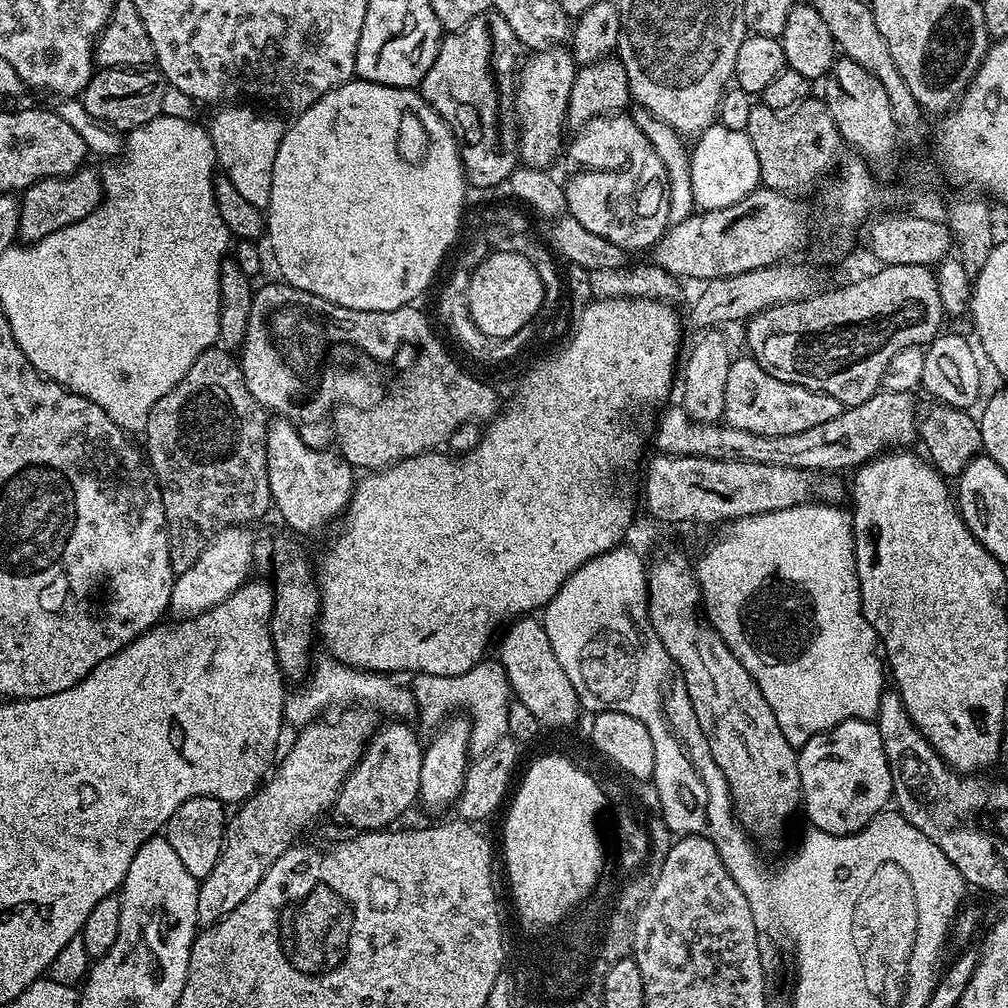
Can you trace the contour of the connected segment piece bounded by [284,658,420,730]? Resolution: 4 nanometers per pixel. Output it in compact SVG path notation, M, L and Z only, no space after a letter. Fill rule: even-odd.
M317 659L314 667L307 673L308 684L301 683L299 685L301 688L293 696L291 693L284 701L284 715L290 718L293 729L299 730L306 727L307 724L321 719L325 713L337 706L367 706L373 710L379 710L381 713L383 713L382 711L393 712L396 715L393 717L404 722L419 721L420 707L414 698L411 687L399 688L392 681L395 679L383 672L364 672L360 668L348 667L341 660L323 659Z

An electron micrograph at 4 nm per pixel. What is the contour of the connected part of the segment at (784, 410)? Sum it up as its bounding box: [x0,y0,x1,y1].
[723,358,842,436]

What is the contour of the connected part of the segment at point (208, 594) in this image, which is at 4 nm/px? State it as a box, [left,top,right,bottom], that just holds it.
[168,526,256,618]

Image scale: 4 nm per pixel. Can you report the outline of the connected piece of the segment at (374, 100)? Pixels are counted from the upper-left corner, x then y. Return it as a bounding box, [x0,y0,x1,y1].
[266,78,464,312]

